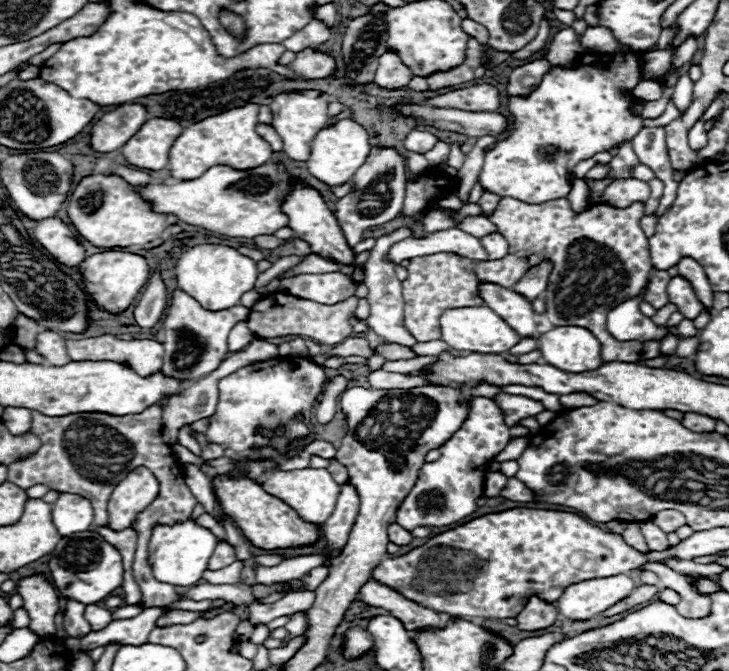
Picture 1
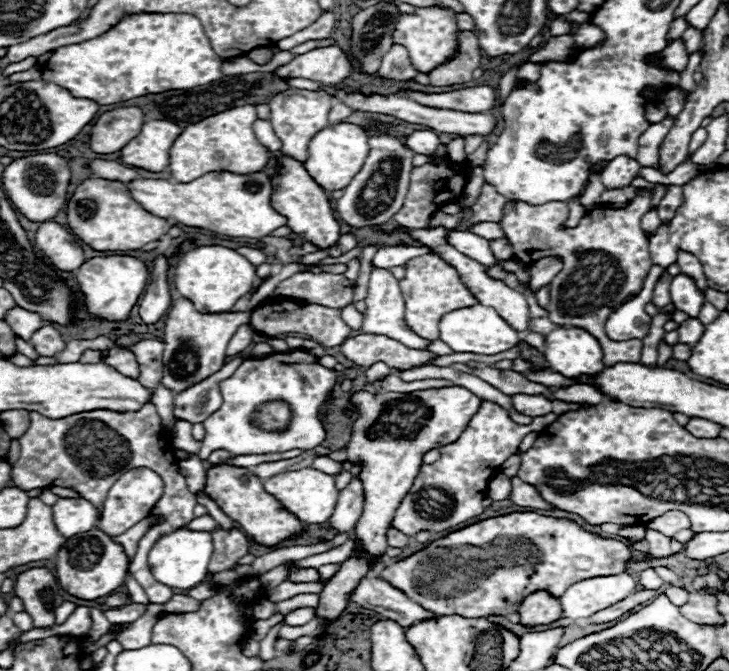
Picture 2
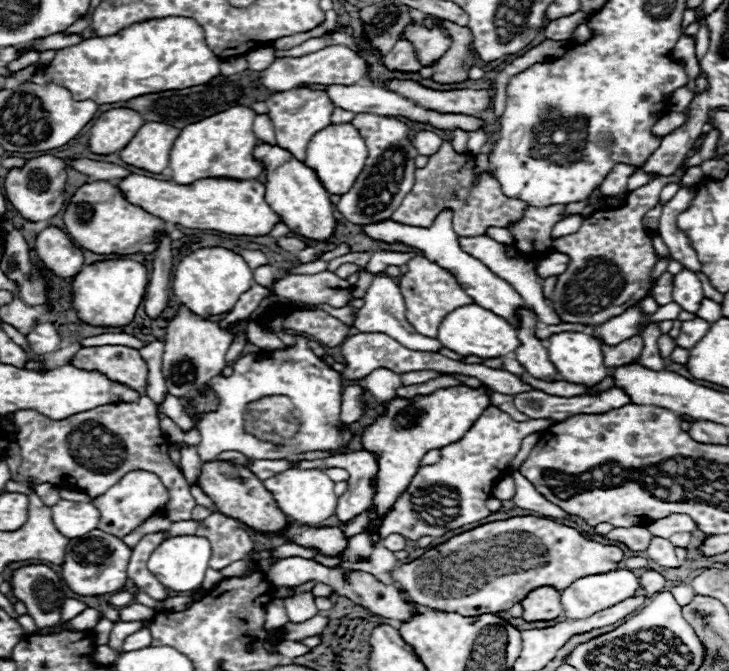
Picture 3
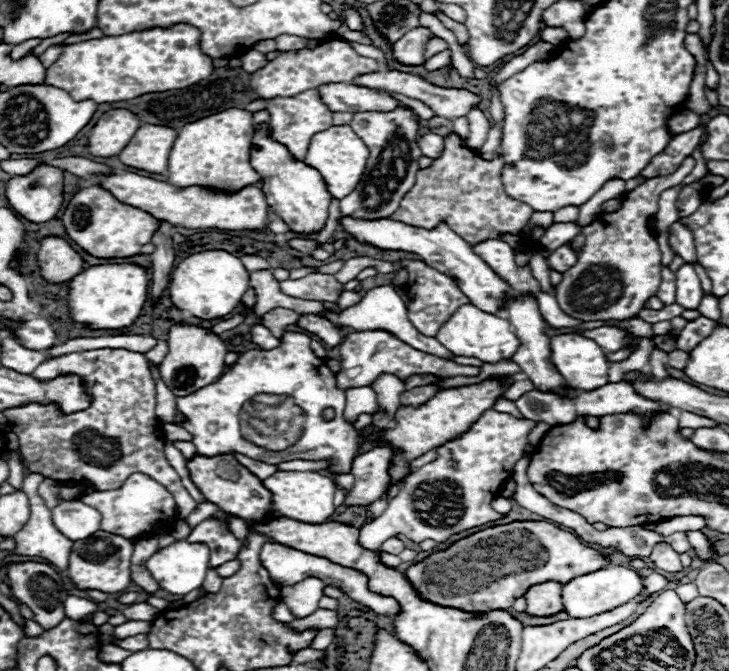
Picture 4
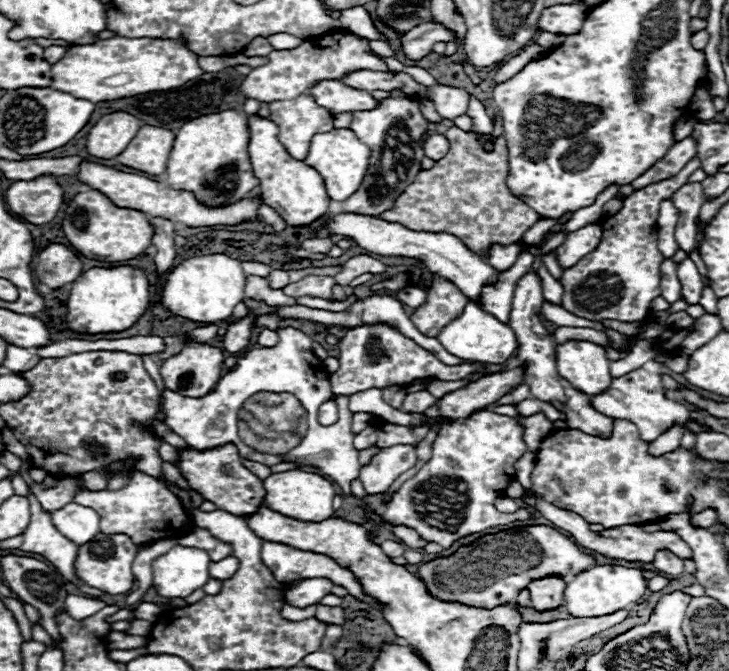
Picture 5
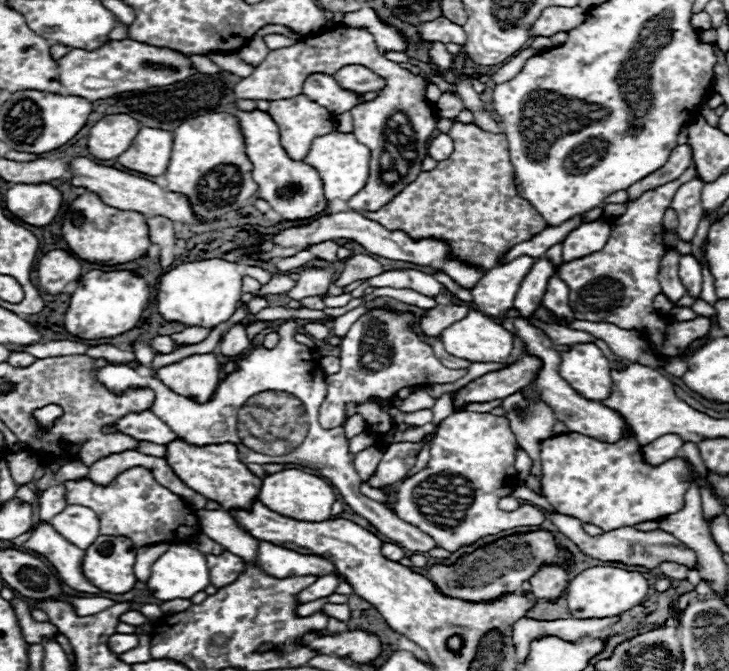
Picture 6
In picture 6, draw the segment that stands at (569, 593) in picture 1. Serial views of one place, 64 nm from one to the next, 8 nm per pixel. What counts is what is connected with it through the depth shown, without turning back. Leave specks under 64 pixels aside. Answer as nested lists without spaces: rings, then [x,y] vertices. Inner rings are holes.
[[[594,566],[580,572],[566,588],[568,610],[574,618],[608,618],[642,604],[648,596],[648,582],[640,572],[626,572],[610,566]]]

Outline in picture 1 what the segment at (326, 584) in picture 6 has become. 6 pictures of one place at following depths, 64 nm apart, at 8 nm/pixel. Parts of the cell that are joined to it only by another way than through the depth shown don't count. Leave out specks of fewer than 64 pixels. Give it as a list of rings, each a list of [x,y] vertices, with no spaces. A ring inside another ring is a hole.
[[[296,612],[296,614],[292,614],[292,616],[290,616],[288,624],[284,626],[284,628],[290,632],[290,638],[304,634],[304,628],[308,626],[308,624],[306,624],[306,620],[308,620],[308,618],[306,618],[306,614],[304,614],[304,612]]]

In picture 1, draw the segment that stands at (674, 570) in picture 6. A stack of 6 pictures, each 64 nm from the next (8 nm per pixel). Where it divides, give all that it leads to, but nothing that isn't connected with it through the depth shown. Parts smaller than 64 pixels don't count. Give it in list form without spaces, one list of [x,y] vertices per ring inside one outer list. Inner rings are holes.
[[[652,520],[642,522],[642,524],[640,524],[640,532],[642,532],[642,536],[646,538],[646,544],[648,544],[648,548],[650,548],[652,552],[662,552],[662,550],[668,550],[668,548],[670,548],[666,534],[664,534],[658,526],[654,526]]]

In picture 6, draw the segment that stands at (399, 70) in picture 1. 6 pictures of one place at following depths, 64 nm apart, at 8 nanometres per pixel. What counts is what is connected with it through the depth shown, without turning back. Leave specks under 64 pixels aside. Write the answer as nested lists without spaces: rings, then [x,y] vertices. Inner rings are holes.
[[[442,16],[418,26],[418,34],[420,34],[422,42],[444,42],[444,44],[456,42],[462,46],[466,40],[464,30],[458,24],[450,22],[448,18],[442,18]]]

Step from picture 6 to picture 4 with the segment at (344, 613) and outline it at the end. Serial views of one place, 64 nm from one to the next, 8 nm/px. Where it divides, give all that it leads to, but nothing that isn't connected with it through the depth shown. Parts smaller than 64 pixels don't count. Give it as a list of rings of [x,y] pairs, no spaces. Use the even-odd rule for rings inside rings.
[[[318,608],[314,614],[306,616],[306,618],[300,618],[300,620],[294,620],[290,622],[292,628],[296,630],[302,630],[302,628],[310,628],[310,626],[316,626],[316,628],[334,628],[338,624],[338,614],[336,610],[324,610],[324,608]]]

